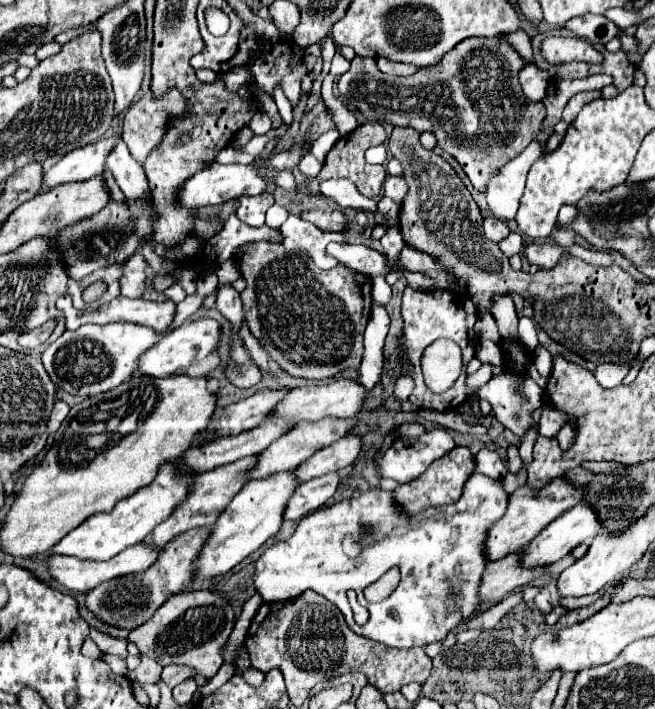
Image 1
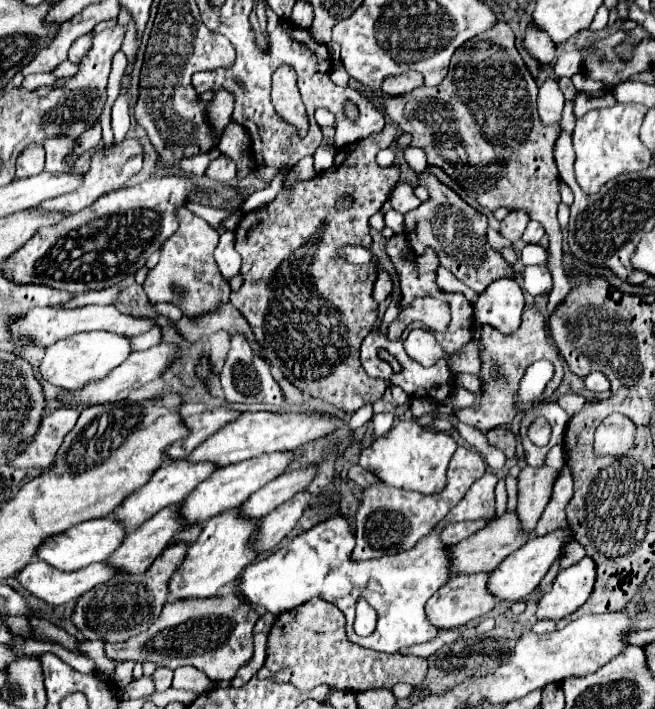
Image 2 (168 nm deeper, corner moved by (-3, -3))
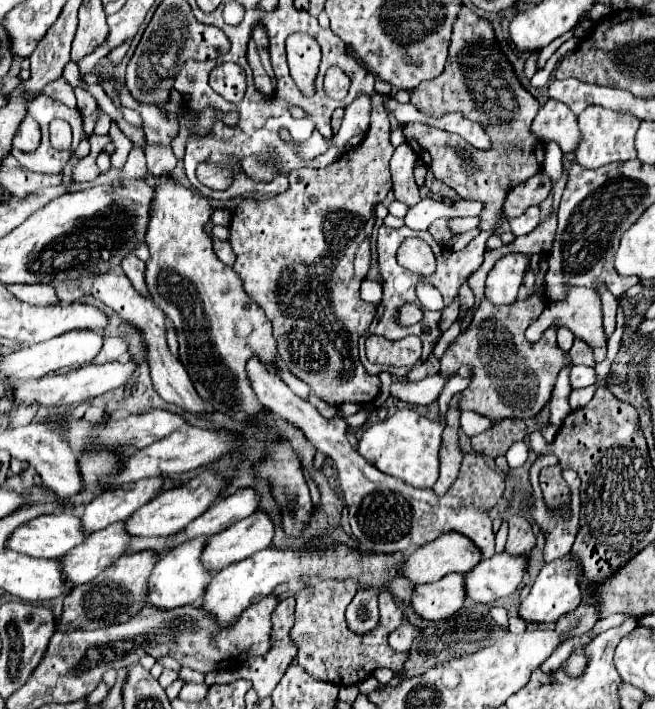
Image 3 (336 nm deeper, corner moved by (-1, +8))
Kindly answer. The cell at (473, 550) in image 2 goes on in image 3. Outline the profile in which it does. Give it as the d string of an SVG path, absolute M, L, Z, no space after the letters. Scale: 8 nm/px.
M444 533L438 539L422 545L414 553L406 555L402 561L400 573L402 573L402 577L410 579L412 583L432 583L432 581L442 579L448 573L468 573L480 559L482 559L482 555L470 539L466 539L460 533Z

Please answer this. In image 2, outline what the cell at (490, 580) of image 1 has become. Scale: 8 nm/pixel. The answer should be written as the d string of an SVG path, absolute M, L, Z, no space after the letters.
M478 572L478 574L468 574L468 576L454 576L448 580L446 586L442 586L428 602L426 602L426 616L428 620L438 626L440 630L444 628L458 628L464 626L466 622L480 618L488 614L500 600L488 592L488 572Z

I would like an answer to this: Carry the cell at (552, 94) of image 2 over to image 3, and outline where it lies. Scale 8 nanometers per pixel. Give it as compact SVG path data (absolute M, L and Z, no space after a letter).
M548 99L532 121L534 135L540 141L556 141L564 153L574 153L582 141L576 115L560 101Z

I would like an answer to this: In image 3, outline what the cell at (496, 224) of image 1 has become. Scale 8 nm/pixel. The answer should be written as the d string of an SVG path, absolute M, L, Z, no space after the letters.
M536 173L534 177L530 177L530 181L524 181L522 185L518 185L518 189L512 189L504 201L504 213L508 219L522 215L530 205L540 205L548 193L552 189L550 179L546 177L546 173Z

